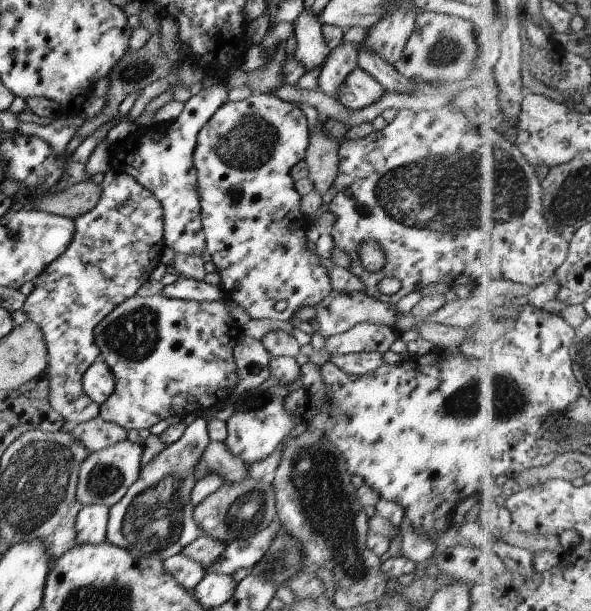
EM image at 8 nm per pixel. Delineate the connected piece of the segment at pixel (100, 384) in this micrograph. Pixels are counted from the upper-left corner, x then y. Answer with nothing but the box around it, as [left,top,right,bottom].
[80,354,114,406]

